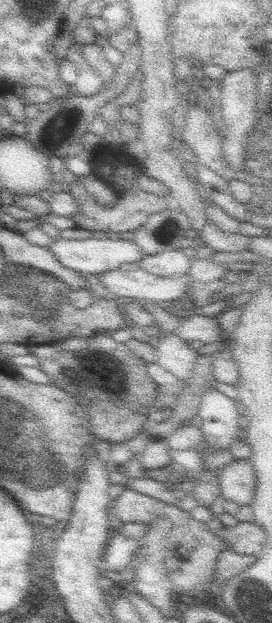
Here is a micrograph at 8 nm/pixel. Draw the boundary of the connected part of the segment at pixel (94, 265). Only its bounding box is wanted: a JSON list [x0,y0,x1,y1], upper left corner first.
[50,236,145,276]

